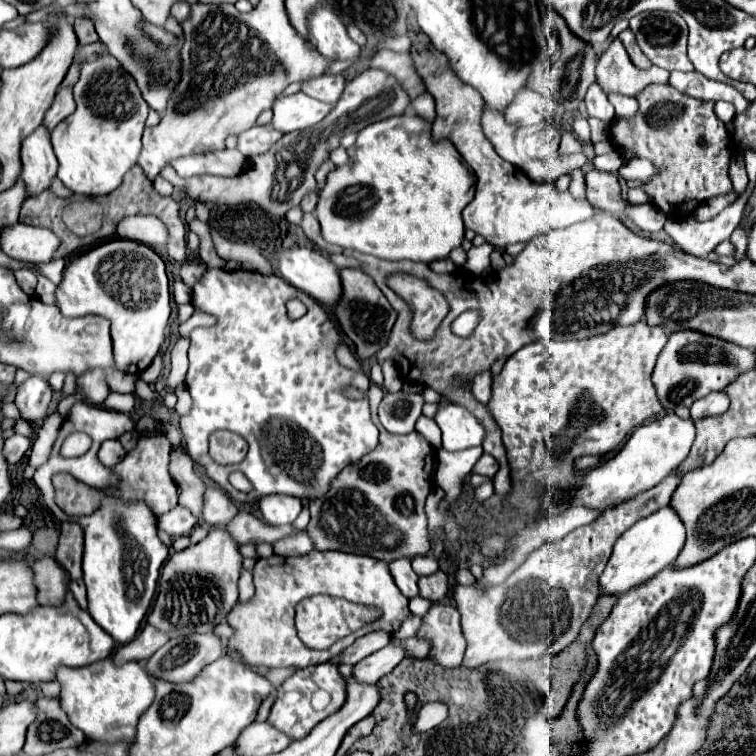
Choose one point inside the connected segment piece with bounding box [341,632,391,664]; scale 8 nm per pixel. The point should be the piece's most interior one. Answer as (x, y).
(367, 644)

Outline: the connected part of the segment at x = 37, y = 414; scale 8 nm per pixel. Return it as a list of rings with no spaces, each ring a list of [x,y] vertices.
[[[43,376],[27,378],[17,388],[17,396],[15,396],[15,406],[19,410],[19,418],[29,424],[37,424],[39,420],[43,420],[47,416],[47,406],[51,402],[51,394],[53,394],[53,390],[51,390],[47,378],[43,378]]]

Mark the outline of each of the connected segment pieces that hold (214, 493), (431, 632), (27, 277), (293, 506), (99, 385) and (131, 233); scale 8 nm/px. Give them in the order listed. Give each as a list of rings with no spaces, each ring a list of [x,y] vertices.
[[[207,486],[205,506],[203,506],[203,520],[207,524],[211,524],[211,526],[223,526],[237,512],[239,512],[237,506],[231,502],[231,498],[225,492],[221,492],[215,486]]]
[[[435,604],[415,634],[429,642],[429,658],[443,668],[461,666],[467,642],[461,630],[461,614],[451,604]]]
[[[17,270],[15,272],[17,284],[21,286],[21,290],[29,296],[35,296],[35,284],[37,284],[37,276],[31,270]]]
[[[269,494],[259,500],[259,510],[263,520],[271,526],[291,524],[301,512],[301,500],[285,494]]]
[[[91,370],[91,372],[87,372],[83,378],[77,380],[77,384],[83,386],[85,398],[91,400],[91,404],[103,404],[103,400],[105,400],[107,394],[109,394],[109,388],[105,386],[103,372],[101,372],[101,370]]]
[[[127,216],[119,222],[117,234],[127,240],[135,240],[153,248],[159,256],[167,256],[167,228],[155,216]]]

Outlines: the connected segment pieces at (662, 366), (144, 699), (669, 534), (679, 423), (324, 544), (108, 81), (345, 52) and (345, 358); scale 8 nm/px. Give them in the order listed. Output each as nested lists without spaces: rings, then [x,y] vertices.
[[[673,332],[657,358],[651,380],[663,408],[675,410],[677,406],[691,406],[709,392],[723,390],[739,372],[751,370],[753,364],[753,350],[725,344],[725,340],[715,340],[713,336],[703,336],[701,332]]]
[[[107,658],[83,668],[61,666],[57,668],[57,680],[59,678],[61,678],[59,702],[63,712],[69,716],[71,724],[83,730],[89,740],[101,740],[107,744],[115,742],[133,744],[137,720],[155,698],[153,682],[139,662],[115,666],[113,660]]]
[[[669,506],[661,508],[659,512],[643,518],[643,520],[639,520],[639,524],[631,526],[615,542],[613,554],[611,554],[603,574],[599,576],[601,594],[621,596],[621,594],[641,586],[643,582],[647,582],[649,578],[659,574],[663,568],[671,566],[675,562],[675,556],[683,548],[683,540],[685,540],[683,522],[675,516],[675,512]]]
[[[669,412],[663,418],[653,420],[651,424],[643,424],[633,432],[633,436],[627,440],[627,444],[621,448],[621,452],[615,458],[585,474],[581,488],[571,490],[567,496],[567,502],[575,506],[589,506],[599,510],[613,508],[657,486],[663,478],[667,478],[669,472],[685,460],[693,440],[695,440],[693,420],[691,418],[683,420],[675,412]]]
[[[371,384],[363,394],[369,400],[373,424],[379,428],[377,448],[359,462],[343,468],[329,484],[329,490],[307,504],[311,512],[307,534],[313,540],[315,550],[365,554],[383,562],[425,556],[429,552],[425,498],[431,492],[435,454],[431,444],[419,432],[399,436],[381,426],[377,406],[383,394],[383,388],[377,384]]]
[[[109,52],[99,54],[95,60],[79,64],[79,80],[73,86],[73,98],[77,102],[75,112],[59,122],[59,126],[51,132],[51,144],[59,160],[57,178],[75,194],[103,196],[119,188],[123,174],[137,164],[141,152],[141,134],[145,128],[149,106],[143,100],[133,76],[125,72],[119,60],[115,60]]]
[[[317,8],[311,14],[309,32],[317,50],[329,60],[355,60],[363,50],[349,38],[343,22],[335,16],[335,12],[327,8]]]
[[[343,342],[339,344],[339,348],[337,348],[335,356],[337,356],[337,360],[339,360],[343,366],[353,368],[353,370],[361,370],[361,364],[357,362],[357,358],[355,358],[355,356],[349,352],[349,348],[347,348]]]

